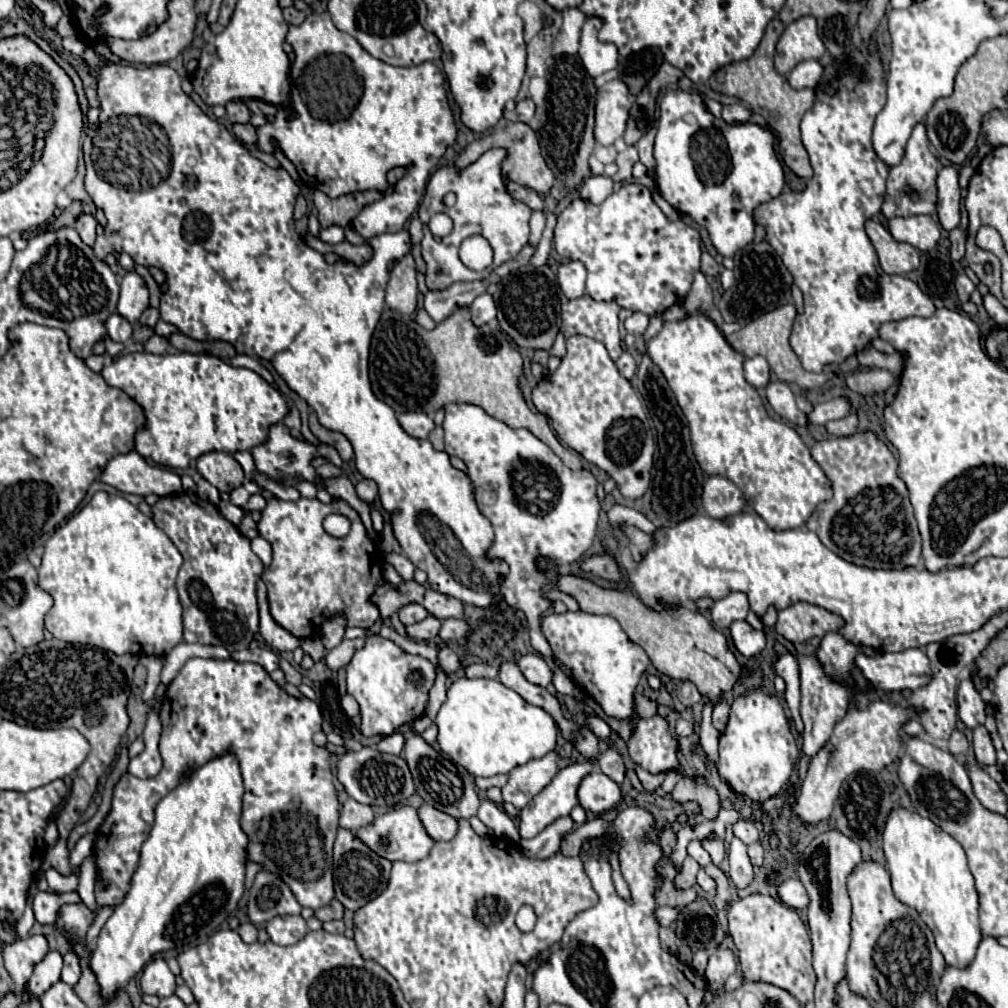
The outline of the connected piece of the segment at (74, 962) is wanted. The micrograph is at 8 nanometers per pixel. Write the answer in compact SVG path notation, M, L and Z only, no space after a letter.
M68 952L68 954L64 956L62 982L74 986L74 984L80 980L80 974L82 974L82 970L80 970L80 960L78 960L78 956L76 956L74 952Z

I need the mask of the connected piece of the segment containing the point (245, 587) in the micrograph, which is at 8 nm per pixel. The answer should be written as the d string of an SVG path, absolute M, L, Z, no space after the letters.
M186 492L160 498L152 512L156 526L166 532L184 558L176 580L184 608L184 640L188 644L224 646L230 652L248 648L258 632L256 584L264 572L250 540L214 504Z

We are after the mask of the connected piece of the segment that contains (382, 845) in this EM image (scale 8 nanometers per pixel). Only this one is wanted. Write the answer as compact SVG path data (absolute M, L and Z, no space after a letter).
M402 806L398 810L392 810L392 812L386 812L382 816L378 816L372 824L360 828L358 832L358 838L368 844L378 856L384 856L392 862L396 860L404 860L404 862L416 862L416 860L422 860L430 854L432 846L434 846L434 840L428 836L428 832L424 830L420 818L418 818L418 812L416 808L412 806Z

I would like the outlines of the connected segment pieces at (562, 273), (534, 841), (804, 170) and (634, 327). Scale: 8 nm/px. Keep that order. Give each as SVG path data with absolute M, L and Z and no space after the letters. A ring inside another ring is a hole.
M566 262L558 268L558 284L568 298L580 298L586 284L586 268L582 262Z
M562 816L562 818L554 820L550 826L546 826L538 836L534 836L530 840L520 840L522 852L526 856L534 856L534 858L548 858L560 850L562 836L566 832L570 832L572 828L574 828L574 820L570 816Z
M778 18L770 20L770 24L766 26L766 32L764 32L764 38L762 38L760 46L756 48L756 52L746 60L728 64L728 68L724 68L720 74L716 74L710 80L710 86L716 92L728 94L728 96L738 96L740 100L744 100L746 104L752 106L752 112L766 118L768 126L774 130L774 134L778 138L778 152L780 152L784 164L794 174L798 174L800 178L810 178L812 166L810 166L808 152L800 140L800 120L814 106L816 94L810 88L800 90L800 92L792 90L786 76L782 76L774 70L772 56L774 56L774 48L776 48L776 42L778 42L782 32L784 32L784 24ZM722 74L724 74L724 82L722 82Z
M634 312L630 318L624 320L624 328L630 334L642 334L648 328L648 316L642 312Z

